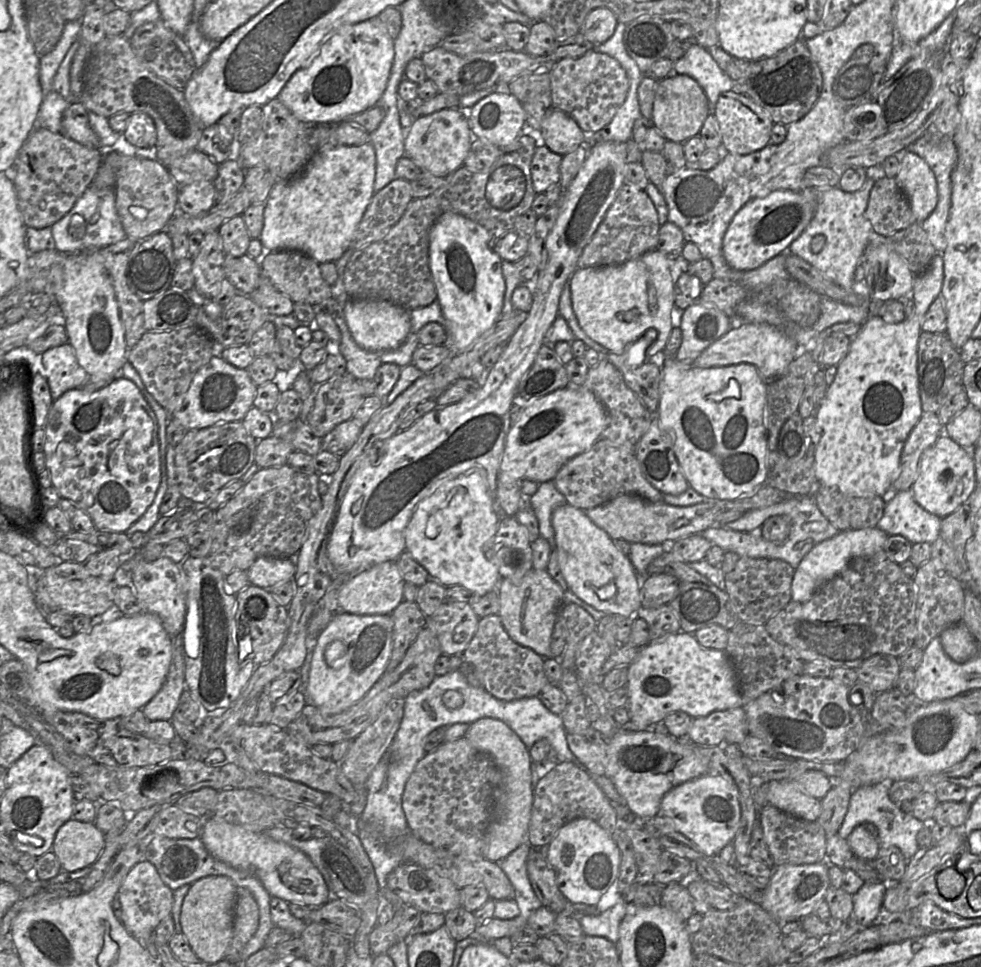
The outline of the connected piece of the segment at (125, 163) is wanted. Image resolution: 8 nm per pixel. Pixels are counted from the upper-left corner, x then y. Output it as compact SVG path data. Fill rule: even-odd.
M116 148L108 152L110 166L116 171L115 205L126 236L140 242L165 230L169 220L178 211L177 198L180 185L159 160L124 155Z

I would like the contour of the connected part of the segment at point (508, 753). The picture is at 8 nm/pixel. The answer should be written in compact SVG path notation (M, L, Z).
M481 718L473 722L464 737L474 748L489 756L500 772L500 784L492 804L492 818L486 830L484 854L485 859L500 862L527 840L534 800L532 760L520 737L499 719Z

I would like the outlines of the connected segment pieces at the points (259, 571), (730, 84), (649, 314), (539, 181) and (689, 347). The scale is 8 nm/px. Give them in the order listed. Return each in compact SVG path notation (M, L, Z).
M259 557L247 570L250 584L264 589L294 579L295 573L295 559L286 557Z
M691 43L687 52L673 62L674 73L684 74L695 79L708 100L709 114L714 114L719 96L726 91L743 94L743 87L723 71L707 49Z
M654 249L623 264L577 269L570 277L569 283L573 311L582 330L609 351L619 355L627 353L630 356L628 348L648 330L654 329L657 331L657 337L647 347L645 355L652 358L663 351L674 328L671 322L671 312L674 307L672 263L673 261Z
M538 138L538 146L531 162L533 188L537 194L560 183L562 155L554 153Z
M699 301L683 310L679 328L682 343L675 359L684 365L693 365L706 348L731 329L731 319L714 303Z

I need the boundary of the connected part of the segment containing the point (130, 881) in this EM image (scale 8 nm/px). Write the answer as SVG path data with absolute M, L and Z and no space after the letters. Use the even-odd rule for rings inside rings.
M145 859L138 862L126 875L117 897L121 904L121 923L137 940L148 940L157 925L171 915L173 891L162 881L155 866Z

